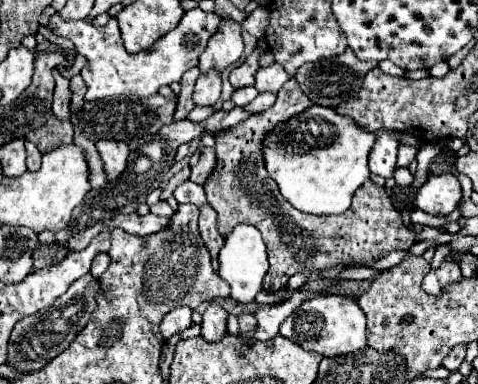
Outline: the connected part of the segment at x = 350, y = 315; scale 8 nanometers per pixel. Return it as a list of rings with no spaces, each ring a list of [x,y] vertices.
[[[317,295],[301,303],[301,307],[289,319],[285,319],[285,323],[281,325],[281,335],[289,337],[307,351],[335,357],[363,349],[367,345],[369,327],[357,299],[347,295]]]

